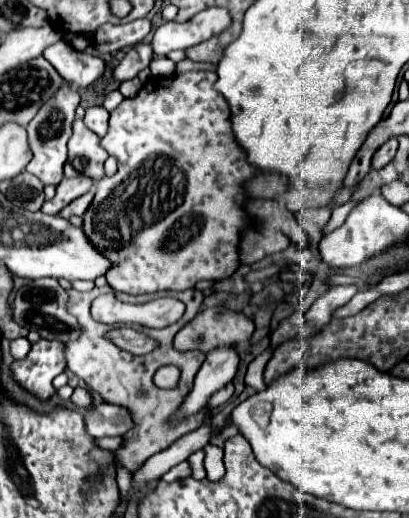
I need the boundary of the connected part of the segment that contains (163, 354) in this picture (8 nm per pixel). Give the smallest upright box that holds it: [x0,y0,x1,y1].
[65,288,203,472]

